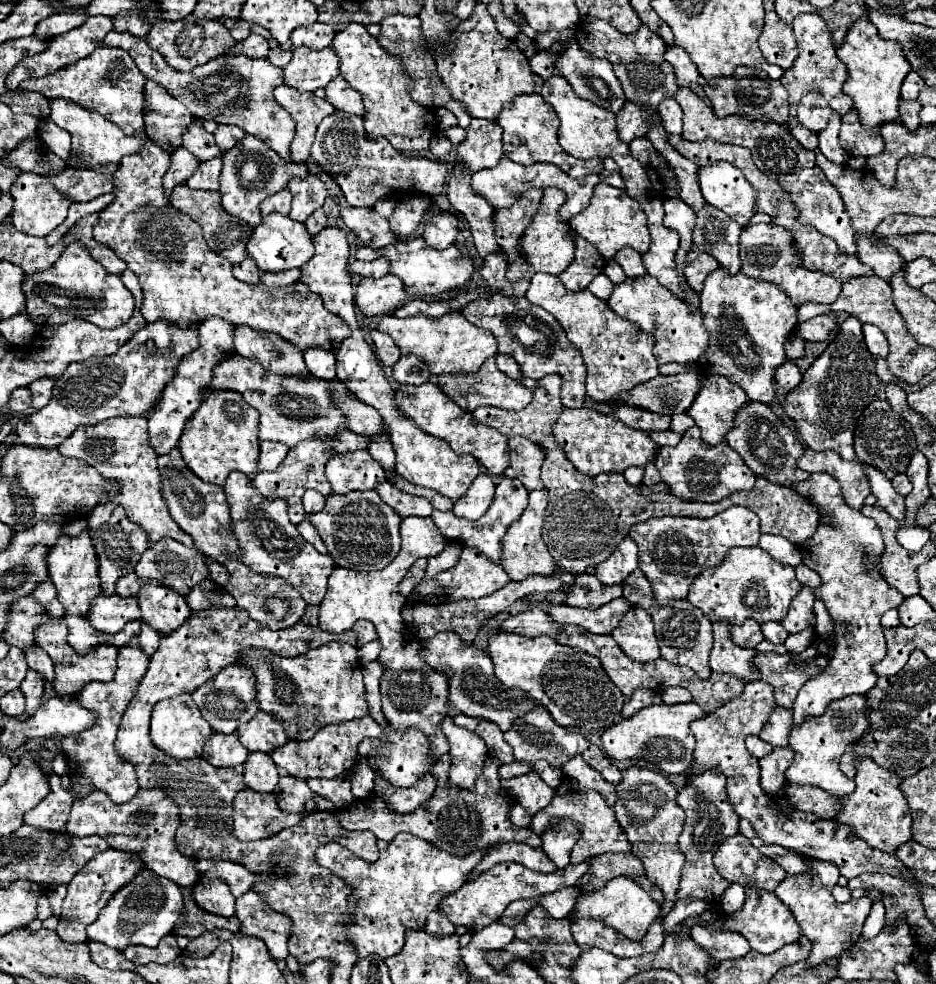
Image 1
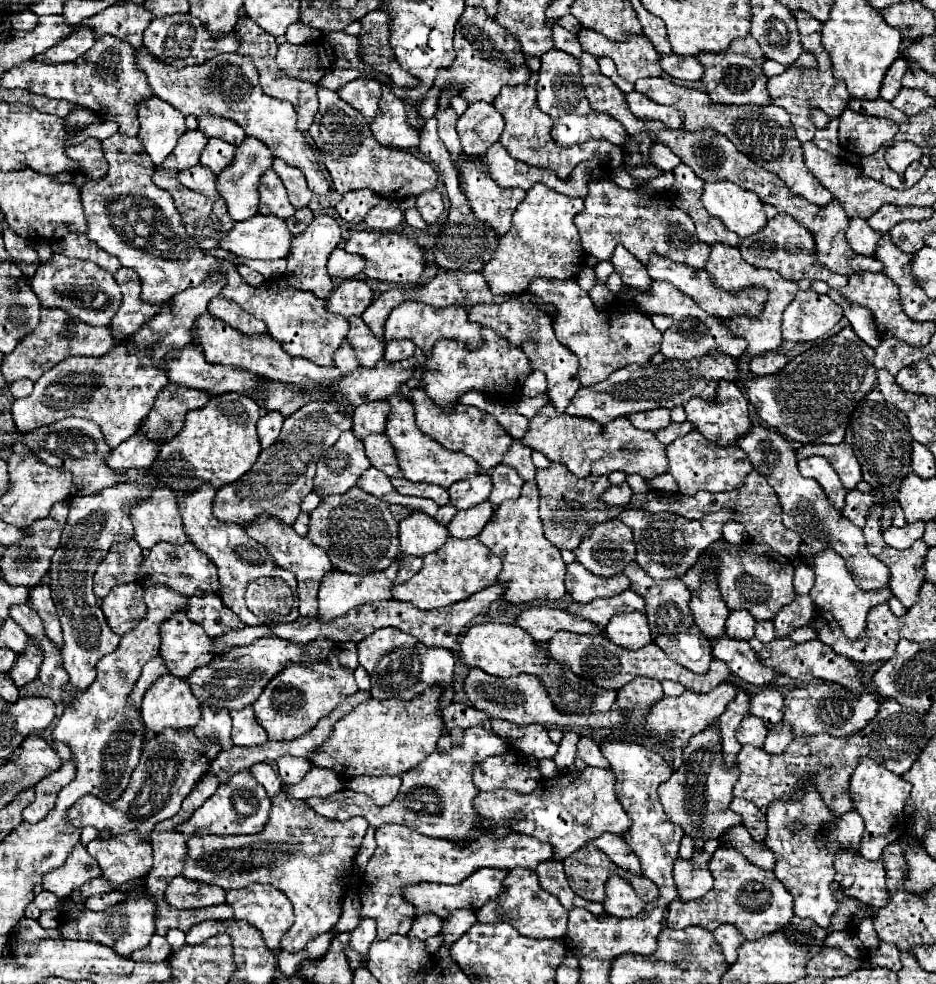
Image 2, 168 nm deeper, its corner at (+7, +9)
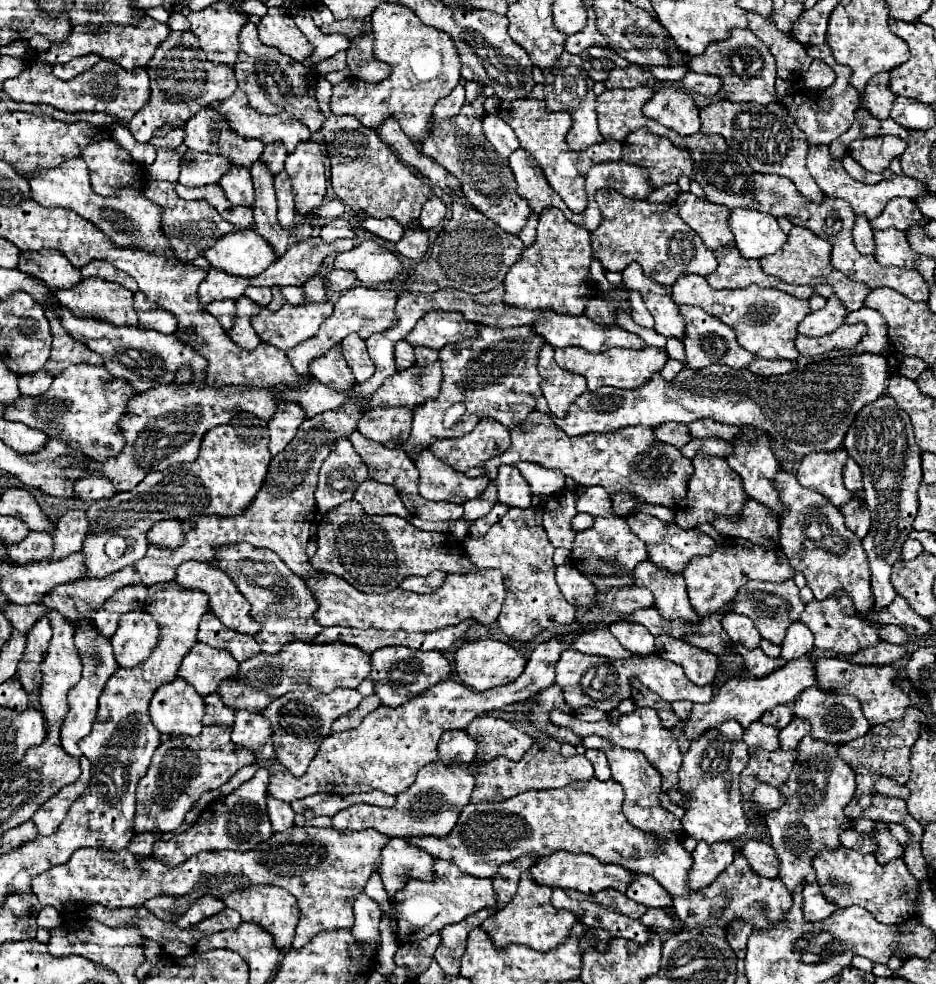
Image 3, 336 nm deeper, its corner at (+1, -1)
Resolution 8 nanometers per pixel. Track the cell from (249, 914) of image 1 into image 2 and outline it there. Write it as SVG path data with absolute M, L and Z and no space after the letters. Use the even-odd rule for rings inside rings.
M252 883L252 885L242 887L242 889L226 891L226 903L234 909L234 919L248 921L258 931L262 931L262 937L264 937L264 943L266 943L268 949L272 949L272 951L278 951L280 949L280 941L282 941L284 933L294 923L292 903L288 901L288 897L282 891L278 891L276 887L270 887L270 885Z

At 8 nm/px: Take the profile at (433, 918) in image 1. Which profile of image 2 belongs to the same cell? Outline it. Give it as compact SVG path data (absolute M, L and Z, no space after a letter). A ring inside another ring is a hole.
M420 915L414 919L412 923L412 929L408 933L410 939L420 939L420 941L426 941L428 937L432 935L438 935L442 929L442 919L438 919L438 915Z

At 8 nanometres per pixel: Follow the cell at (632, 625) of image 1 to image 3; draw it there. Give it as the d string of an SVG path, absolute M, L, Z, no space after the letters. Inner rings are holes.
M618 621L618 623L612 623L608 629L620 641L620 645L630 653L634 655L654 653L654 635L644 625L638 625L632 621Z

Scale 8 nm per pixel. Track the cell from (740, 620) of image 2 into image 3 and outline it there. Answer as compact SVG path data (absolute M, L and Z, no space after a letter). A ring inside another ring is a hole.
M726 613L724 619L722 619L722 627L734 643L740 643L748 649L758 647L760 639L762 639L754 621L750 617L744 617L744 615L738 615L738 613Z

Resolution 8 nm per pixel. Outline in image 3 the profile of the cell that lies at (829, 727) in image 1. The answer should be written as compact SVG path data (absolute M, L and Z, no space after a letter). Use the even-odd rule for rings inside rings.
M808 687L802 691L800 699L794 703L794 715L800 719L808 719L812 723L812 737L826 739L826 741L852 741L856 737L864 737L870 729L870 723L866 721L860 701L852 695L832 695L824 693L818 687Z

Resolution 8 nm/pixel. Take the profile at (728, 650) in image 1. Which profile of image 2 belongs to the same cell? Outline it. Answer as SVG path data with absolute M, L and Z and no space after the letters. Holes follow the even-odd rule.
M706 579L706 587L702 587L702 595L692 595L690 609L696 625L712 643L724 635L726 619L730 611L726 603L718 599L718 591L714 591L714 583L710 583L710 579Z

